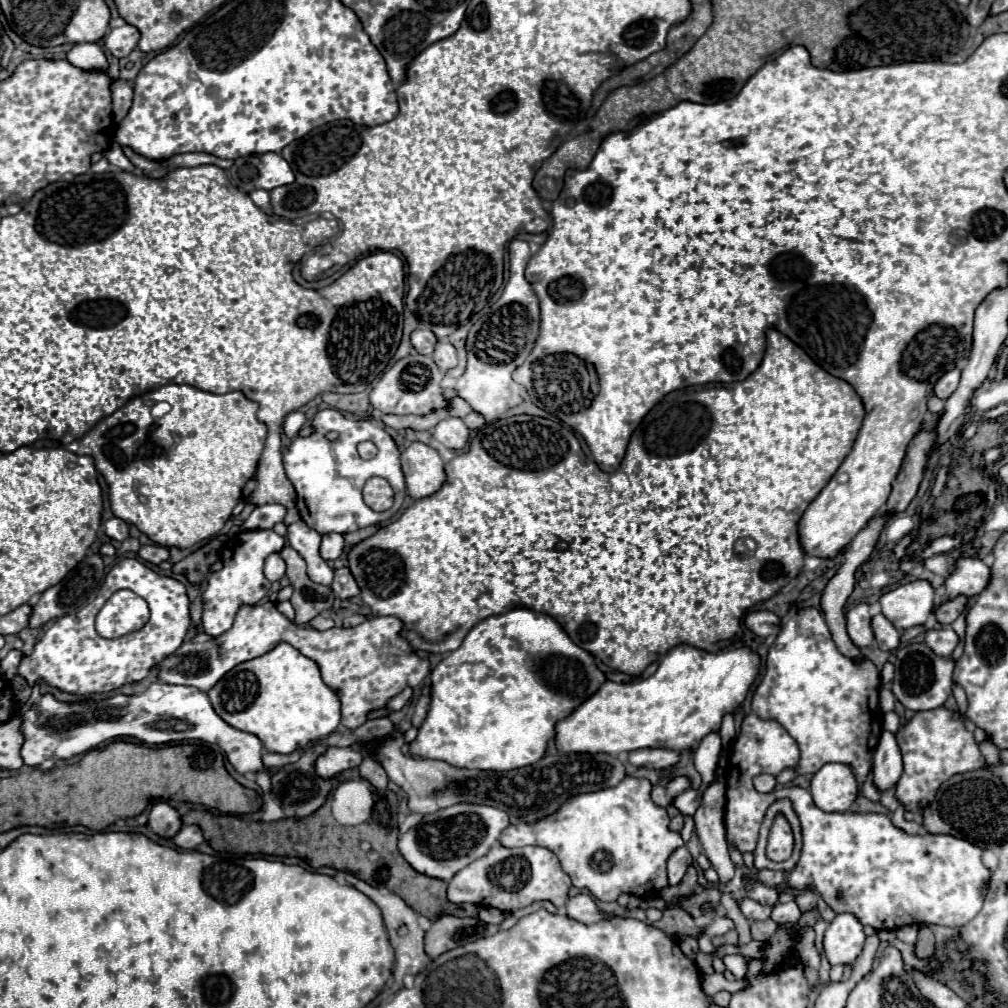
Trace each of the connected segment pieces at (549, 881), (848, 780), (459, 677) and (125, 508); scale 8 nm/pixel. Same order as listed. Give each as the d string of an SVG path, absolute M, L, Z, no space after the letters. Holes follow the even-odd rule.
M501 843L493 845L489 853L467 867L463 867L447 885L447 897L451 903L475 903L485 907L527 907L533 901L549 899L557 907L565 905L567 891L571 887L569 875L561 869L559 859L545 847L509 849Z
M827 763L813 775L811 795L823 811L849 811L859 795L859 783L849 765Z
M529 609L487 617L467 633L457 651L449 653L431 671L431 705L409 753L465 769L509 771L533 765L545 755L549 741L555 737L555 725L595 695L605 681L607 677L597 667L595 657L575 645L553 617Z
M169 383L129 399L113 415L103 417L79 439L79 453L91 455L95 467L109 483L109 501L115 517L135 525L157 545L191 547L221 531L233 507L241 501L243 485L255 473L267 439L267 427L259 423L255 413L257 403L247 399L241 391L215 395L191 385ZM157 401L171 405L171 411L159 419L151 415L151 407Z

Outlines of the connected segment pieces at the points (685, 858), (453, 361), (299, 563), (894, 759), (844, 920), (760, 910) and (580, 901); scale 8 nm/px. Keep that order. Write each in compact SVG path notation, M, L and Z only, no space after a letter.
M687 847L675 849L675 851L669 855L669 859L667 859L669 885L677 885L677 883L683 879L685 871L687 871L687 867L689 867L691 863L693 863L693 859L691 859L691 853L687 851Z
M437 341L435 345L435 351L433 351L433 361L437 363L437 367L441 371L447 371L447 369L453 369L457 365L457 353L455 353L455 347L447 341Z
M285 545L279 553L287 563L287 577L293 587L291 605L295 609L295 621L303 625L309 623L315 615L329 611L335 601L331 587L317 585L307 577L305 561L291 545Z
M883 731L873 751L873 783L879 787L879 791L887 791L899 781L901 773L903 761L895 733Z
M839 913L829 923L823 949L831 965L853 965L865 943L861 921L853 913Z
M743 897L737 901L739 907L741 907L741 913L747 917L747 919L759 919L759 921L767 921L771 919L771 907L765 907L749 897Z
M575 895L575 897L569 897L567 901L567 915L571 919L577 919L585 925L591 925L591 923L597 923L599 919L603 919L601 911L597 909L597 905L593 903L593 899L589 895Z

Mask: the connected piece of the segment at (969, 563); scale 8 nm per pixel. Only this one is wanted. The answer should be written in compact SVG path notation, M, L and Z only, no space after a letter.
M959 557L953 571L945 581L945 599L955 599L957 595L979 595L989 583L989 567L981 559Z

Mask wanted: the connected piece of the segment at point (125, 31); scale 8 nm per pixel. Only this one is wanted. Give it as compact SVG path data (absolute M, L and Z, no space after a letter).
M123 25L123 27L115 27L107 33L105 37L105 49L109 49L117 59L127 57L139 43L139 29L133 25Z

